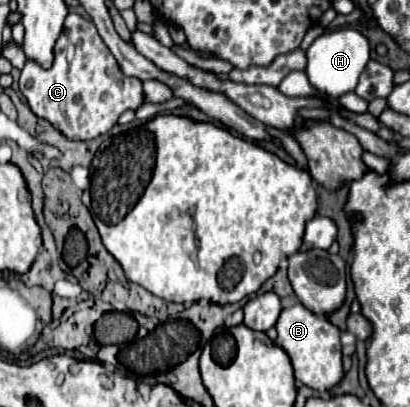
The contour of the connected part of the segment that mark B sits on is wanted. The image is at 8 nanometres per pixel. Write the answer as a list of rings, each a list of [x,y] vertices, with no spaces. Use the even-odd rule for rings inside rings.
[[[296,303],[292,307],[284,307],[278,321],[278,339],[276,343],[288,353],[292,365],[294,365],[294,377],[300,379],[304,385],[326,391],[334,387],[342,377],[342,347],[340,347],[340,329],[332,325],[326,317],[312,313],[302,303]]]

